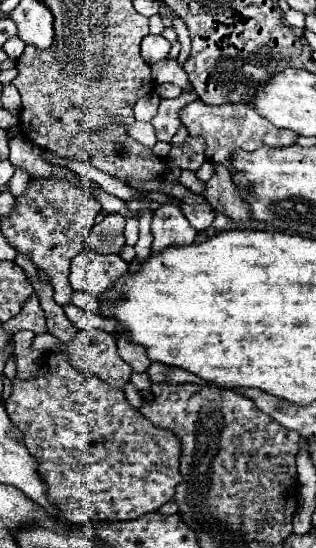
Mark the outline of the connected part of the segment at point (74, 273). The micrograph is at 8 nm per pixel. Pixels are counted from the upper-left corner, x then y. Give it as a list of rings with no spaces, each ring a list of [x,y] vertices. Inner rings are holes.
[[[82,249],[70,261],[70,285],[78,291],[86,291],[92,297],[100,297],[108,291],[118,277],[128,269],[128,263],[120,255],[102,255],[92,249]]]

